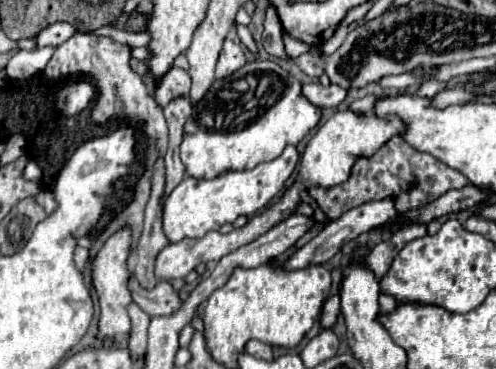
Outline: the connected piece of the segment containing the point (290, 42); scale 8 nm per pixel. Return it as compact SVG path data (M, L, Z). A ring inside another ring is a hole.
M284 34L284 48L286 48L286 54L290 58L298 58L300 54L304 54L304 52L310 50L310 46L306 42L298 42L296 38L290 38L288 34Z

